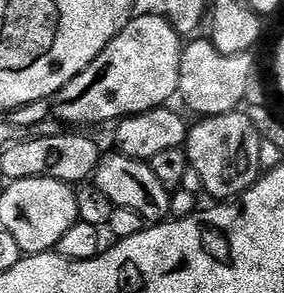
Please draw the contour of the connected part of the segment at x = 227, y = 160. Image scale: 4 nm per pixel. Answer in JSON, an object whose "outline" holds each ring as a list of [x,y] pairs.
{"outline":[[[245,112],[213,114],[196,122],[199,123],[187,131],[185,149],[191,168],[201,176],[204,191],[211,193],[215,200],[240,198],[261,177],[259,165],[263,162],[264,140]]]}

